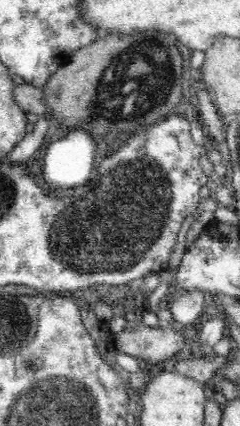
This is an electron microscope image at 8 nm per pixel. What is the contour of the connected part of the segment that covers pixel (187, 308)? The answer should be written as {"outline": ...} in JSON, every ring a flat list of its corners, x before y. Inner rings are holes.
{"outline":[[193,290,181,293,167,302,174,321,179,321,192,329,204,315,205,292]]}

